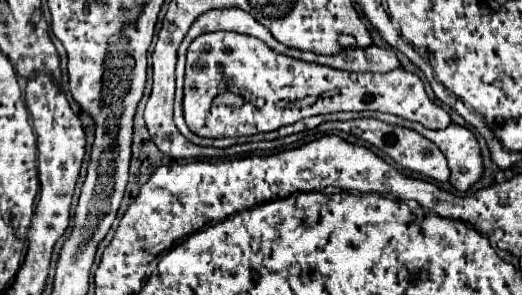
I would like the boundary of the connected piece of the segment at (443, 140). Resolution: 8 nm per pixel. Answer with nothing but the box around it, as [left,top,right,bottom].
[394,116,484,192]

